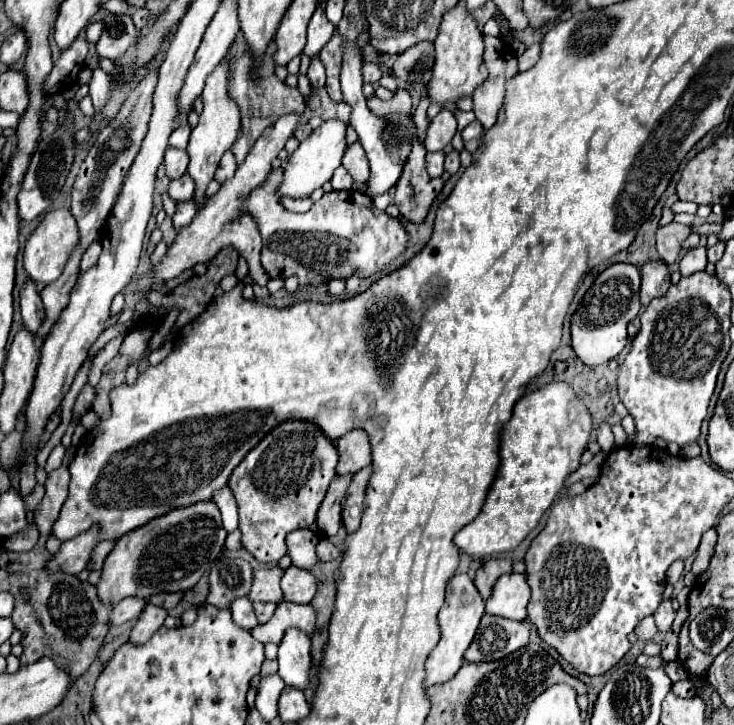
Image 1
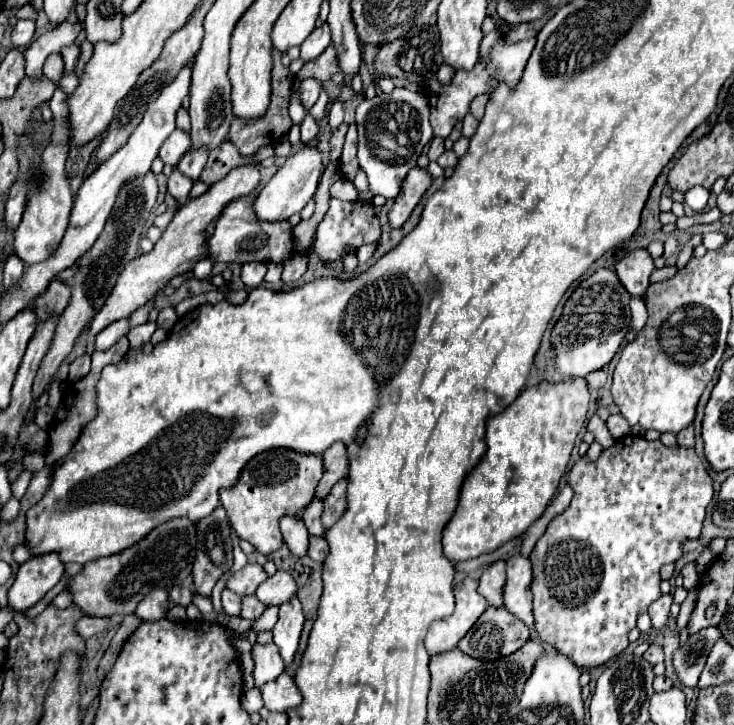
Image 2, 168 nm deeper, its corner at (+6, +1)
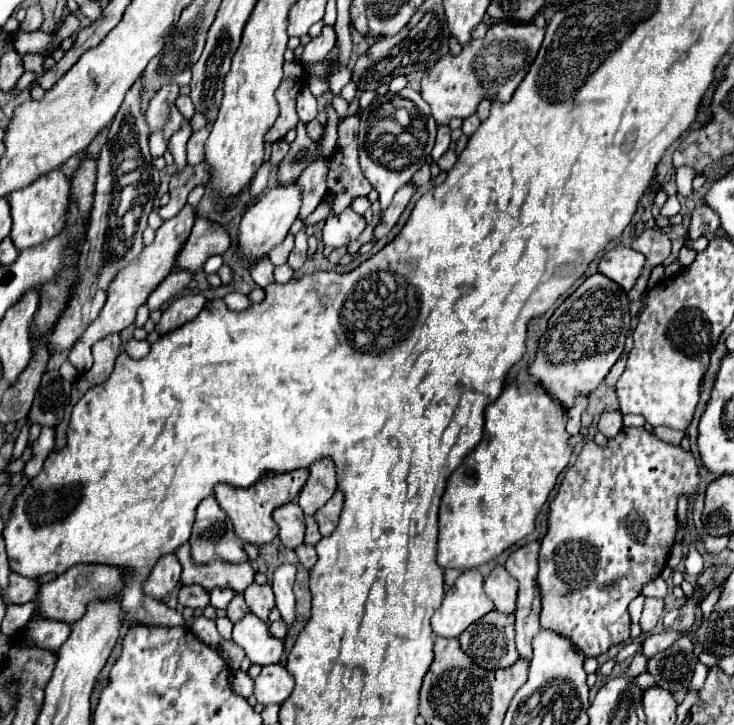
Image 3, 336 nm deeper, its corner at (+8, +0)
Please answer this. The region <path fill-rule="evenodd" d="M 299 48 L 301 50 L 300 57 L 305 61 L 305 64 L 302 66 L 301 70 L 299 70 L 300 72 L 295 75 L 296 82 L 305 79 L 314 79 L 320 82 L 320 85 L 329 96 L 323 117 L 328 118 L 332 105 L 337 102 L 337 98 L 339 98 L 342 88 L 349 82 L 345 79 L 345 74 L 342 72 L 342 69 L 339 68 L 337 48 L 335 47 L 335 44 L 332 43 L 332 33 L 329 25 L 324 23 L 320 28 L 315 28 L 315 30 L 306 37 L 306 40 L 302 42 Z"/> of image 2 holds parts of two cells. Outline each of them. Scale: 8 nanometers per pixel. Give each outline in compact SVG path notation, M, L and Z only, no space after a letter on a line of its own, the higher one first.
M324 23L320 28L315 28L304 42L300 45L300 57L305 62L316 60L326 51L328 45L332 43L332 33L329 25Z
M331 43L320 57L316 60L305 62L298 74L295 75L296 82L305 79L314 79L320 82L320 85L327 92L329 100L325 108L324 117L328 118L332 105L337 102L342 88L348 84L345 74L339 68L337 61L337 48Z

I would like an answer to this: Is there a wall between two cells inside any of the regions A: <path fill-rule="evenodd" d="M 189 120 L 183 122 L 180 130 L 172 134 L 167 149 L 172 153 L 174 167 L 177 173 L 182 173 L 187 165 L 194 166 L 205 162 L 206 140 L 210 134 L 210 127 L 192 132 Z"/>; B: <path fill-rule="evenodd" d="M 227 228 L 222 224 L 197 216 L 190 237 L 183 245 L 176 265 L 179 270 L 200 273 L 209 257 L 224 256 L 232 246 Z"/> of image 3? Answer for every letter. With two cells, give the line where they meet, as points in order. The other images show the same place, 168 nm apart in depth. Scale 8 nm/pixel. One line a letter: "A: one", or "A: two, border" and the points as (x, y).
A: two, border (192, 132), (186, 142), (187, 164)
B: one

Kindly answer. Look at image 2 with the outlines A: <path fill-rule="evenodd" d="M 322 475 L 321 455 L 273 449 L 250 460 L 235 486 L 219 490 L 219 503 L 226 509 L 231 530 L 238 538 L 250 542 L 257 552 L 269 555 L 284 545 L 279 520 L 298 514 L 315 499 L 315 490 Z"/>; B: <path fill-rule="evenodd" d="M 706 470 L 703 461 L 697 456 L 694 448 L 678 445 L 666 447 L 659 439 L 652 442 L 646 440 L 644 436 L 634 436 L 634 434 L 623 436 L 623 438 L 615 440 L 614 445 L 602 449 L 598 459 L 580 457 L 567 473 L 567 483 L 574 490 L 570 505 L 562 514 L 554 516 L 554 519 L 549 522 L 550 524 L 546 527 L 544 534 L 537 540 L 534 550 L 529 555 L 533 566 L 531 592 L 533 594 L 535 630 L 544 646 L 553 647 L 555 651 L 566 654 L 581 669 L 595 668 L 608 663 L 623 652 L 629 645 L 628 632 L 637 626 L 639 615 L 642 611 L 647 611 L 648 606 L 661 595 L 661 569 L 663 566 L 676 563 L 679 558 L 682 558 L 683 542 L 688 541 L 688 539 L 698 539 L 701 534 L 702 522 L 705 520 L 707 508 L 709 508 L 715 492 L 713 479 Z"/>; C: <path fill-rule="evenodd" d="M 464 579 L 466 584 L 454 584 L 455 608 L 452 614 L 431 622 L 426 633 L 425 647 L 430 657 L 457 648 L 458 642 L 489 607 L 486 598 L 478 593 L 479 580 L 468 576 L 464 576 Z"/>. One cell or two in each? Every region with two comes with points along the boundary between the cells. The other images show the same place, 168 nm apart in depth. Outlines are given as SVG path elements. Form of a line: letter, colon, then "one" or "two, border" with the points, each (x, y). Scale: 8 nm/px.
A: one
B: one
C: one

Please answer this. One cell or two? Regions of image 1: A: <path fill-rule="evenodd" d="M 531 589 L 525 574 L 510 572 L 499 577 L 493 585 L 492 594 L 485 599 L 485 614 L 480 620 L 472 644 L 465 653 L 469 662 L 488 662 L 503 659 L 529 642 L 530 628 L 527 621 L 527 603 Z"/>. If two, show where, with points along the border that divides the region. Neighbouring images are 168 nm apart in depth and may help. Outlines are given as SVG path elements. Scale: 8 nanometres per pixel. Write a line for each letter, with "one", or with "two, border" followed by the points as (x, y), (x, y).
A: two, border (485, 614), (506, 618), (526, 621)

